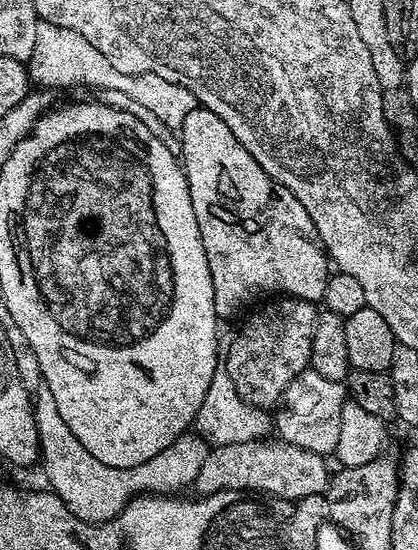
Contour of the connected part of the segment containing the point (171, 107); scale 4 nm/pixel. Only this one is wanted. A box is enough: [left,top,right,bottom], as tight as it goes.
[26,21,198,131]

